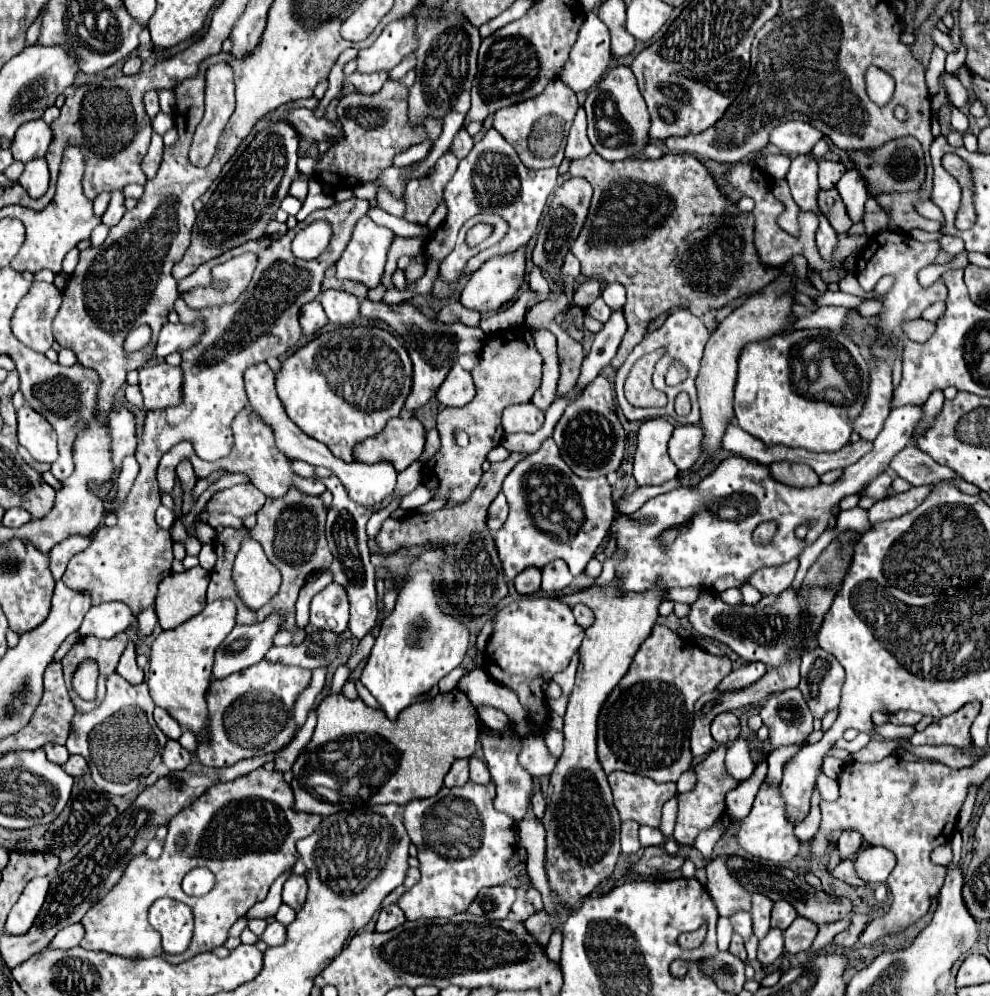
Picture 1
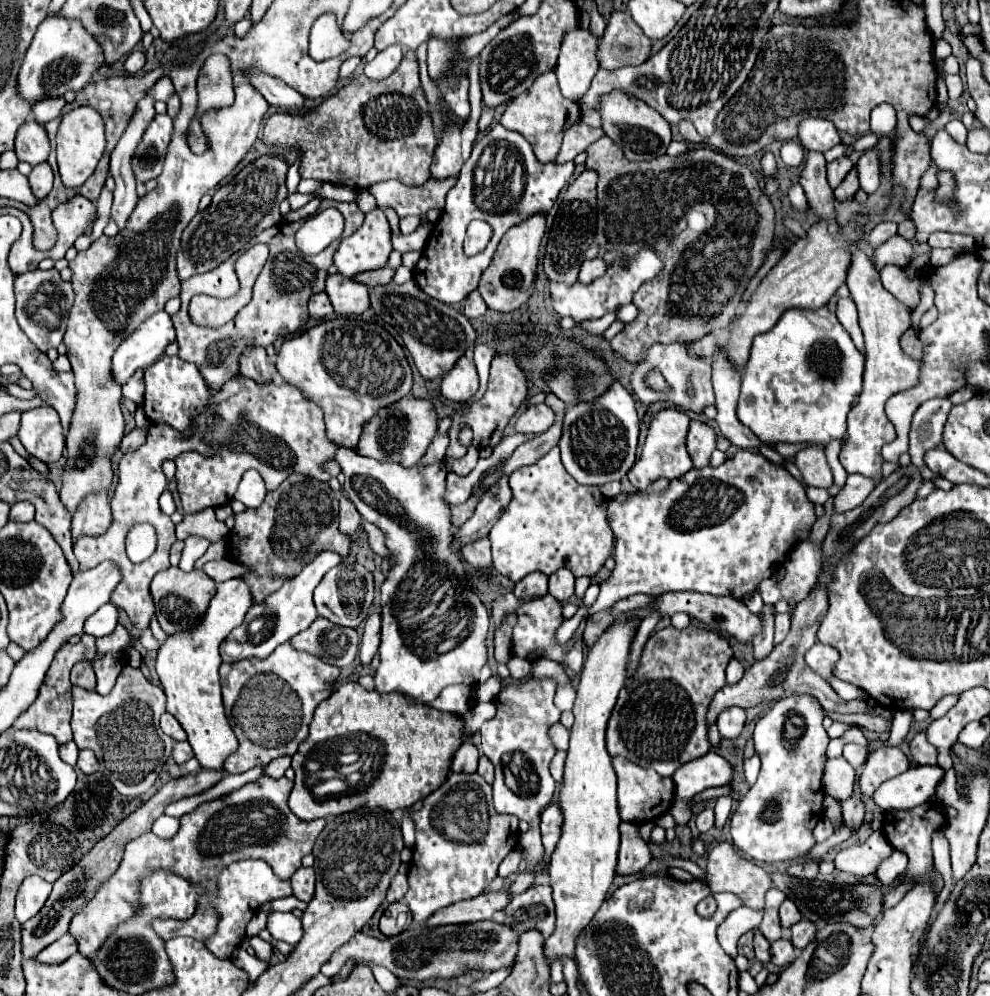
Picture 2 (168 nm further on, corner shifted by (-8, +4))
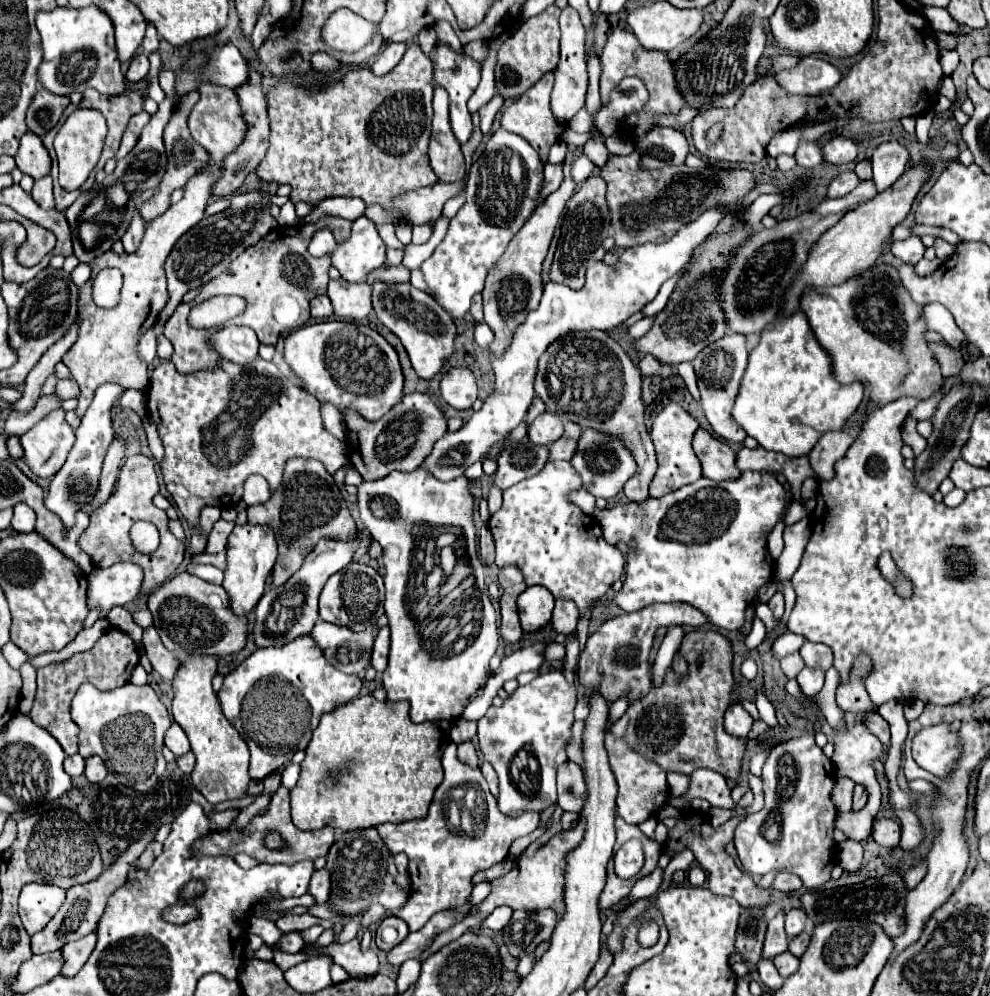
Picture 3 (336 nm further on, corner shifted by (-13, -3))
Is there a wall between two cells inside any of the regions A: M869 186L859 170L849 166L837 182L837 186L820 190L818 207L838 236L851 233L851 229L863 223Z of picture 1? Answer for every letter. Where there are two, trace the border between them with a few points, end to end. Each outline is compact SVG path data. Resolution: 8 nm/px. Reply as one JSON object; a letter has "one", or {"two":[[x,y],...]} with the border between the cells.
{"A":{"two":[[834,188],[843,201],[846,213],[853,226]]}}

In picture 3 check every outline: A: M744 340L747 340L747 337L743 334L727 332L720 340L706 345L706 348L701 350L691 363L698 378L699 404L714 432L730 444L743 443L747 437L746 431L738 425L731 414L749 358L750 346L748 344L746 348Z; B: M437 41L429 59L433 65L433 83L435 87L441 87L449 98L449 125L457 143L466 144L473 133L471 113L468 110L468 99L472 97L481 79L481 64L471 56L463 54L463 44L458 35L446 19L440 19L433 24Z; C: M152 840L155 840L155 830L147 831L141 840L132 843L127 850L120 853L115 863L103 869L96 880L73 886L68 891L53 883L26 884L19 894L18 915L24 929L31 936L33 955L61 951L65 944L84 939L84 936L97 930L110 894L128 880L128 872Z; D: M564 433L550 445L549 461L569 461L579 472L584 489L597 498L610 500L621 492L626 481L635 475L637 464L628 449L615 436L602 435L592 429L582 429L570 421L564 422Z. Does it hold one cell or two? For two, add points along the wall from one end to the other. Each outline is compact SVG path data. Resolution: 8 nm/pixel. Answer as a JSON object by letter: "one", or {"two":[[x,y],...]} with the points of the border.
{"A":"one","B":{"two":[[437,40],[440,39],[446,42],[456,51],[462,53]]},"C":{"two":[[67,891],[63,903],[55,914],[31,937]]},"D":{"two":[[582,429],[575,453],[569,461]]}}

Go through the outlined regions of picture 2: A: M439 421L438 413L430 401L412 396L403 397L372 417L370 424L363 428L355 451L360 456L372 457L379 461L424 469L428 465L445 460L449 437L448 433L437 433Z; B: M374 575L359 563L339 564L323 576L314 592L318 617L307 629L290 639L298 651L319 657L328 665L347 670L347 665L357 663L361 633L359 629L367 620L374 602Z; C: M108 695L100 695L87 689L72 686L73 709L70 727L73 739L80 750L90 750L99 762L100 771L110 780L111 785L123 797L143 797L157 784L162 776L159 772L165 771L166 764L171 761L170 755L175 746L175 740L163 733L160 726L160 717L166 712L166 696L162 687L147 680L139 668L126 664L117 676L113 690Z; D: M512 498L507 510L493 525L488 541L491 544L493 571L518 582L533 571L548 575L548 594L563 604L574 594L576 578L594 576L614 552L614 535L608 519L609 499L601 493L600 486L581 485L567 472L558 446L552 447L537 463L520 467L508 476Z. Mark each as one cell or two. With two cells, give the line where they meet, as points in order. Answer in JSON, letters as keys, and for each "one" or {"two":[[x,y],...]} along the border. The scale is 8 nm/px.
{"A":{"two":[[436,432],[426,449],[416,465]]},"B":{"two":[[318,616],[323,616],[336,624],[358,629]]},"C":"one","D":{"two":[[548,576],[563,566],[576,577]]}}

